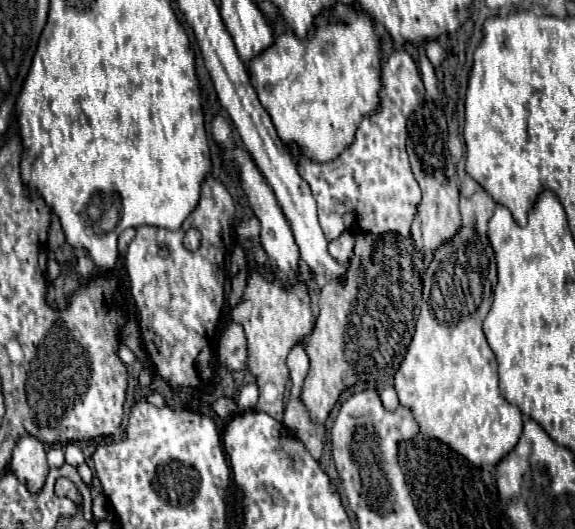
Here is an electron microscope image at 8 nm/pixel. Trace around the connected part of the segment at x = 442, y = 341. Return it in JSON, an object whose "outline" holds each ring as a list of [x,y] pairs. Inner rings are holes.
{"outline":[[[461,226],[459,232],[449,240],[449,242],[443,242],[435,254],[433,254],[433,260],[427,268],[427,272],[423,274],[423,300],[421,300],[421,314],[417,318],[417,328],[415,328],[415,334],[413,334],[413,340],[411,340],[411,346],[407,350],[407,356],[405,360],[401,362],[399,370],[395,372],[395,390],[397,390],[397,396],[399,396],[399,402],[401,406],[409,408],[413,418],[417,420],[419,428],[423,434],[427,434],[429,438],[439,438],[441,442],[447,442],[455,452],[463,454],[471,464],[475,466],[495,466],[499,462],[499,458],[503,458],[503,454],[507,454],[507,450],[513,450],[515,448],[515,442],[519,440],[519,434],[521,434],[521,410],[517,406],[511,406],[499,392],[499,378],[497,378],[497,360],[495,360],[495,354],[493,350],[489,348],[487,344],[487,338],[483,334],[483,320],[493,304],[493,286],[491,286],[491,280],[489,280],[489,272],[491,268],[495,268],[495,254],[493,254],[493,248],[489,244],[489,238],[485,234],[477,234],[475,228],[471,226]]]}

